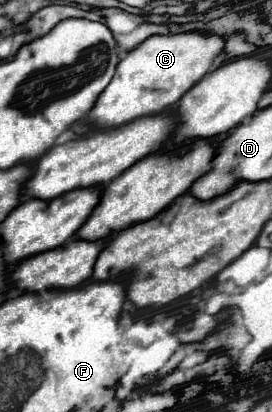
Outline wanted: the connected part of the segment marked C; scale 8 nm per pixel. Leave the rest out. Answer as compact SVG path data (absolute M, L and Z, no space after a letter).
M188 31L148 37L118 63L114 79L88 113L88 123L92 123L94 129L120 127L142 115L154 115L174 107L178 99L212 69L216 57L224 53L224 47L226 39L216 33Z

